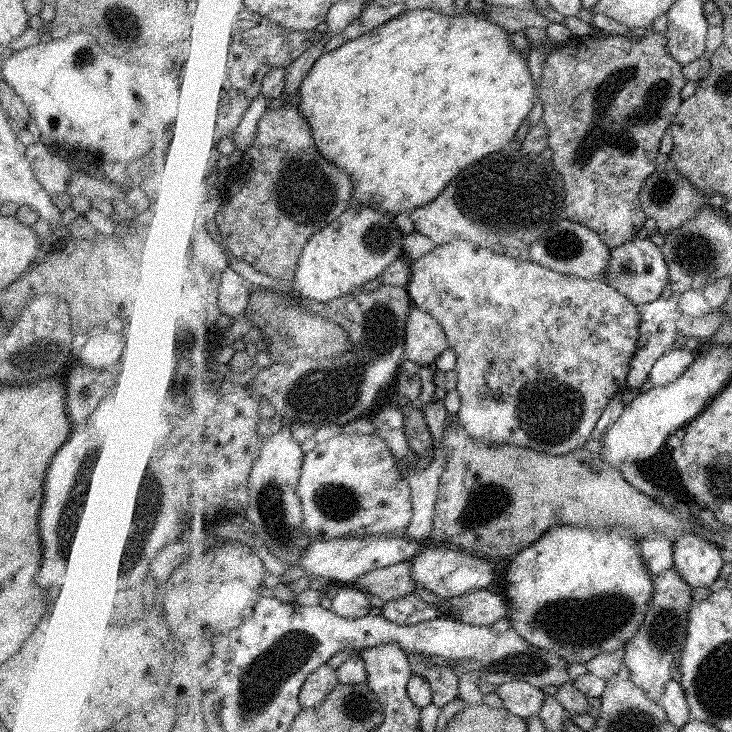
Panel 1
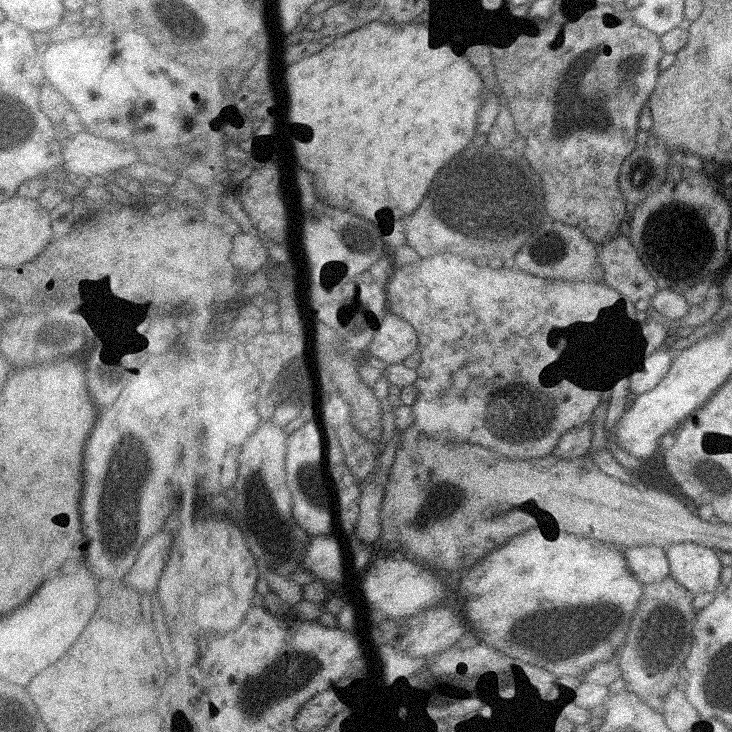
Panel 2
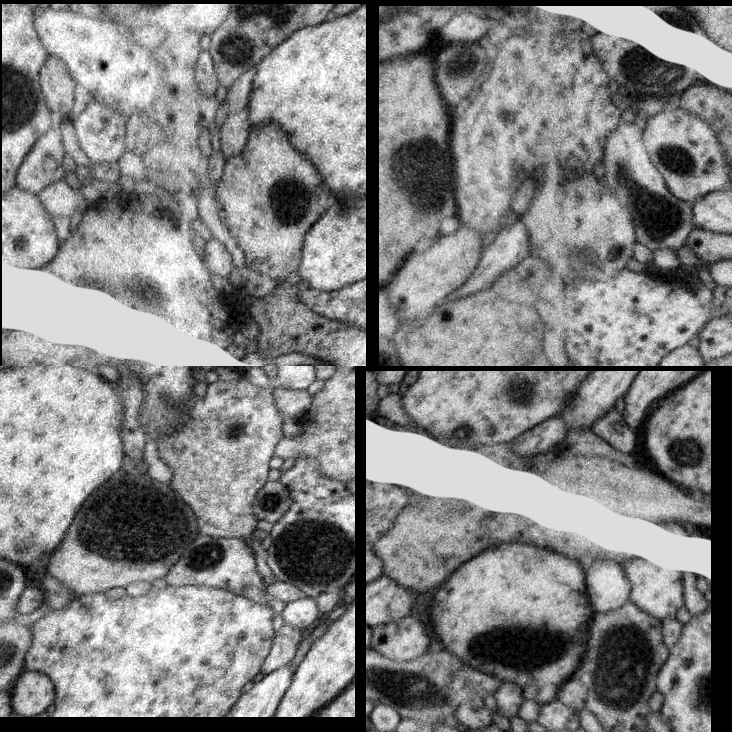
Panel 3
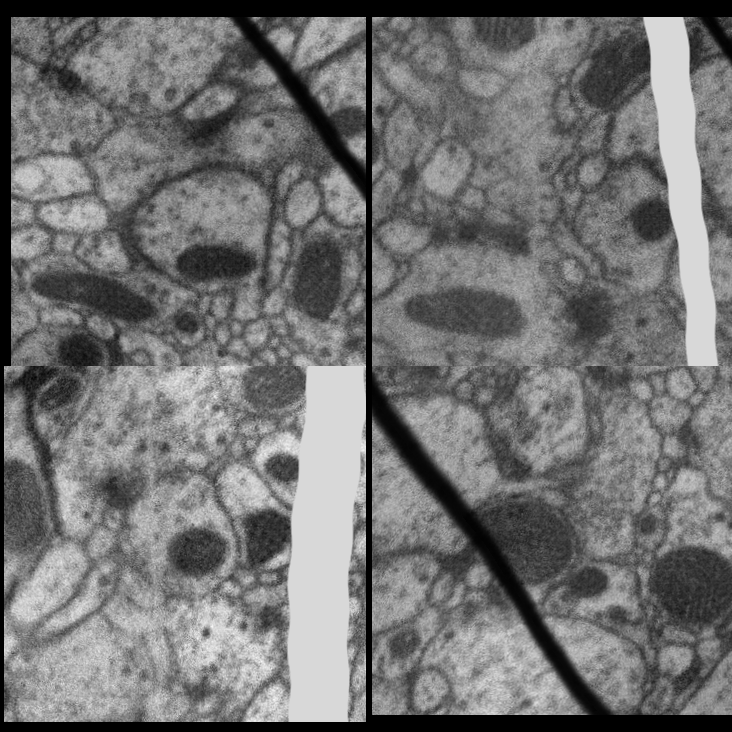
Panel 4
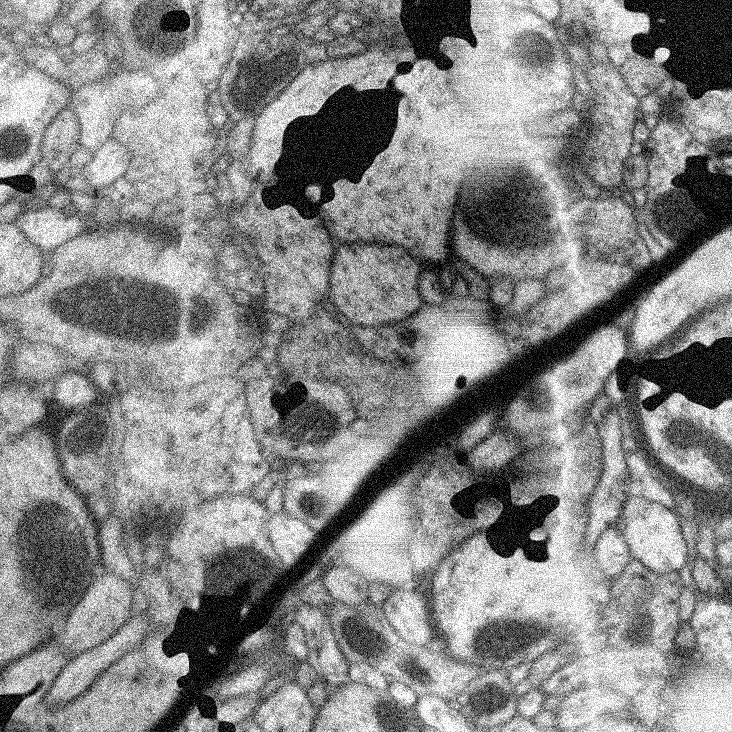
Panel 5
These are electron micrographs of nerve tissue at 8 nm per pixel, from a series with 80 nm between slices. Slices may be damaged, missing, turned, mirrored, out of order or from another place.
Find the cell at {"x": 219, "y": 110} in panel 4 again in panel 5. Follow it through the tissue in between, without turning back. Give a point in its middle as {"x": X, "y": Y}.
{"x": 493, "y": 456}

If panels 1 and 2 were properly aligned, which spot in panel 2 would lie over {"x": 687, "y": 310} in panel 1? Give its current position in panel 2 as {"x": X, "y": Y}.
{"x": 672, "y": 308}

